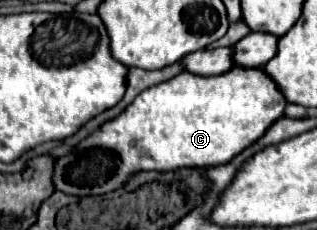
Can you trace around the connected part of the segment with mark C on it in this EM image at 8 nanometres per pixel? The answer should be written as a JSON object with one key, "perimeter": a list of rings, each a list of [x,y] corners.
{"perimeter":[[[235,66],[233,70],[219,76],[197,76],[191,72],[181,72],[173,80],[157,84],[149,88],[149,92],[137,96],[131,108],[125,108],[125,112],[119,118],[105,122],[93,136],[75,146],[77,150],[75,154],[69,156],[69,164],[59,162],[55,168],[53,176],[55,190],[75,196],[105,194],[125,184],[131,172],[139,170],[169,172],[185,166],[197,168],[197,166],[219,166],[231,162],[237,154],[241,154],[257,138],[261,138],[263,132],[267,132],[267,128],[273,122],[277,122],[283,116],[287,104],[289,102],[285,102],[285,96],[281,96],[277,84],[261,68]]]}

